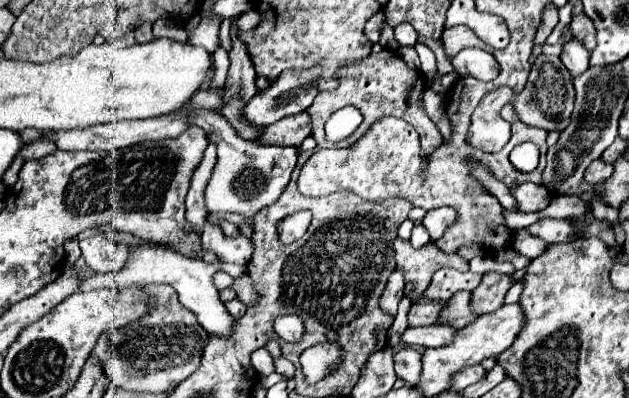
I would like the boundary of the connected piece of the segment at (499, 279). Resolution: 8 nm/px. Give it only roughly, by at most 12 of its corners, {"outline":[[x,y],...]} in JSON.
{"outline":[[487,273],[471,297],[475,313],[493,313],[513,285],[511,273]]}

